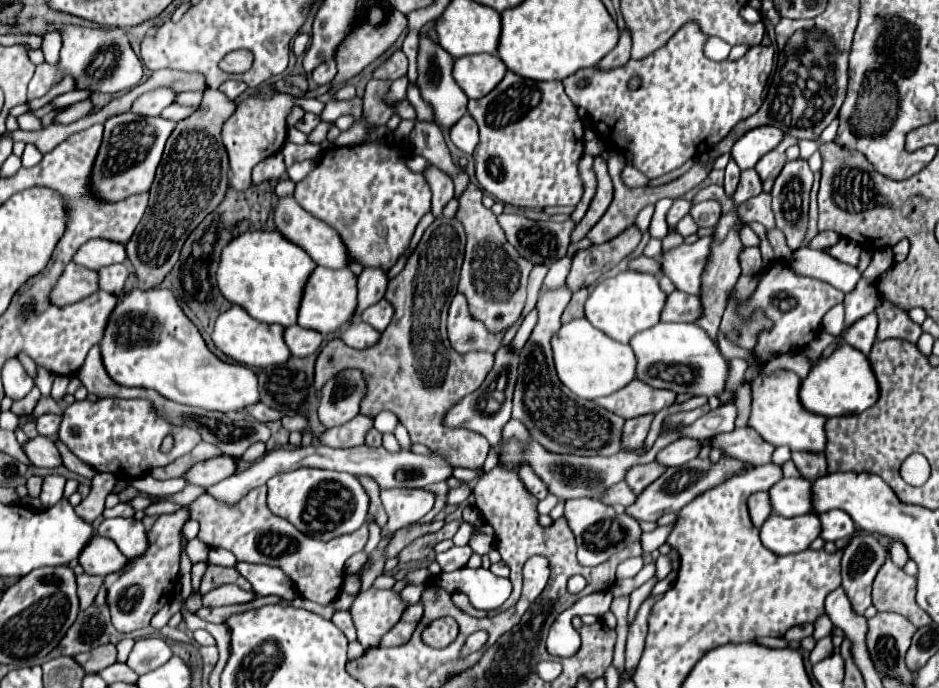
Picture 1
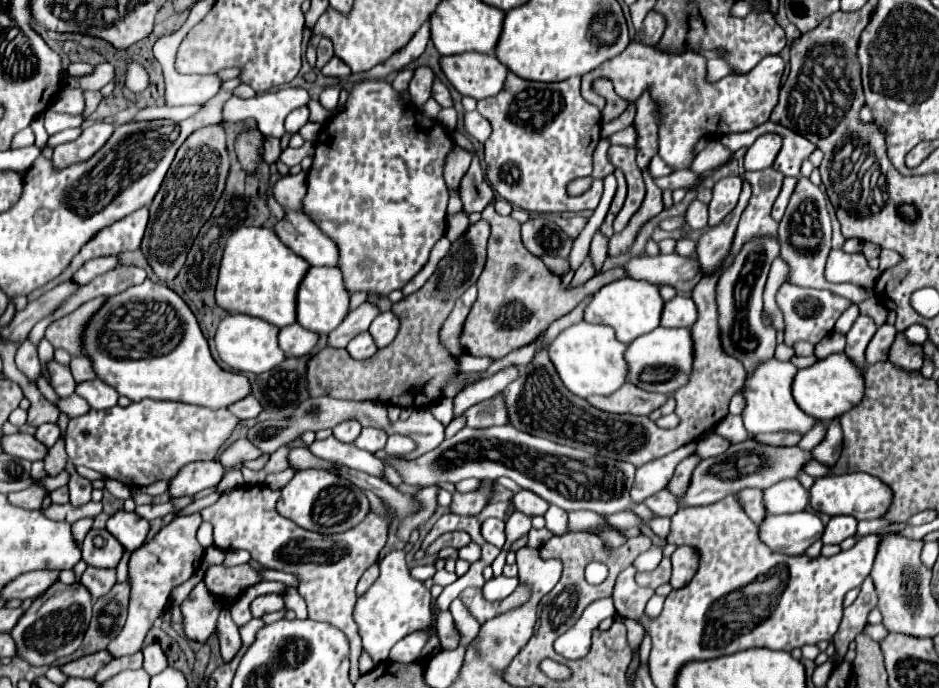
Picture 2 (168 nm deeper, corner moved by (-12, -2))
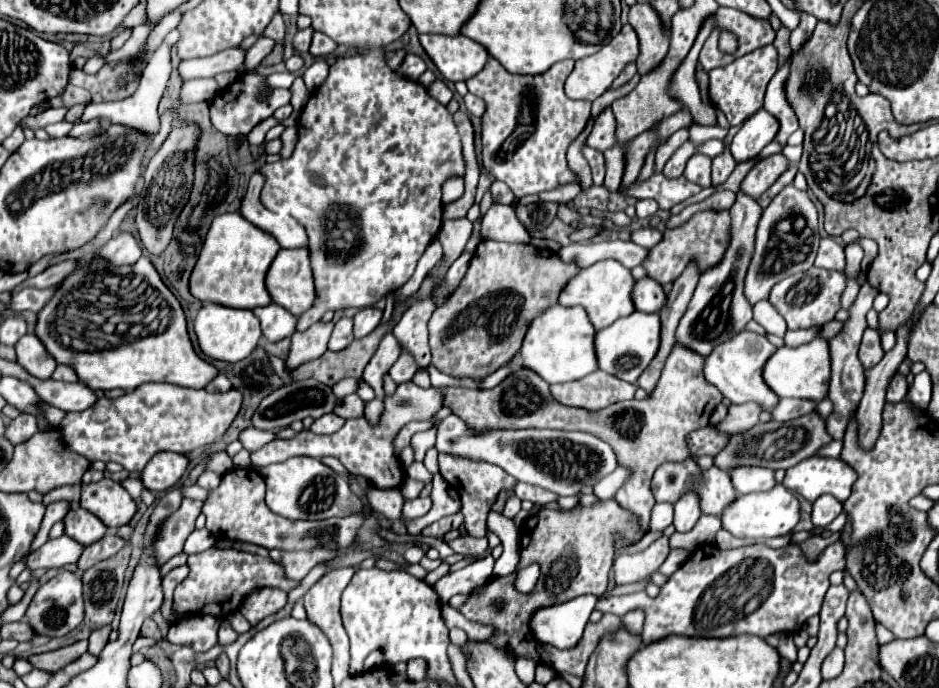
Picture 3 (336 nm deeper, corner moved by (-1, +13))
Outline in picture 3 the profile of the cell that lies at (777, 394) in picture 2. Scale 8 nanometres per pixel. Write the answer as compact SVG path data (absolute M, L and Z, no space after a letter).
M743 331L739 333L739 337L733 337L731 341L717 345L711 351L711 355L705 361L705 379L713 383L723 393L723 397L727 397L733 405L755 401L757 405L761 405L763 411L771 411L779 403L779 397L765 383L763 369L775 351L777 347L771 345L767 337L761 337L753 331Z

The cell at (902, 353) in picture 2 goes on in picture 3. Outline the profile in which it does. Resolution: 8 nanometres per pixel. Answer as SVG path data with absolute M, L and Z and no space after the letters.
M899 371L891 377L889 381L889 387L887 387L887 401L901 401L907 393L909 385L907 385L907 379L905 375L901 375Z

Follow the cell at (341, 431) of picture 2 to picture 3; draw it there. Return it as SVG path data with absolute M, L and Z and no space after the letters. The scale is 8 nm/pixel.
M331 413L331 415L327 415L327 417L319 417L319 419L315 419L315 423L311 425L311 431L313 431L313 433L329 435L329 433L339 431L339 429L343 427L343 423L345 423L345 419L341 419L341 417L337 417L335 413Z

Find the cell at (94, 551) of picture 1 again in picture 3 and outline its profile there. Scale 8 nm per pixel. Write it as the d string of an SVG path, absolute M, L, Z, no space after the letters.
M71 509L65 515L65 535L81 543L83 547L97 543L107 533L107 527L87 509Z

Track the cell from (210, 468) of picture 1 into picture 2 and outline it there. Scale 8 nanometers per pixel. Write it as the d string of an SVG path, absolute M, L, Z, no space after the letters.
M190 462L186 468L182 468L168 486L170 498L180 496L194 496L204 488L218 486L218 482L224 476L224 466L220 462Z

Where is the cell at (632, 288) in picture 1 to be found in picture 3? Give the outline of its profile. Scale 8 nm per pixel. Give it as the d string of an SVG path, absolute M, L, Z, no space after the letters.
M603 261L603 263L595 263L583 271L579 271L569 285L565 285L563 293L559 295L559 303L565 307L573 307L573 305L581 305L587 309L591 323L595 325L595 329L605 329L609 327L613 321L617 321L619 317L627 317L635 311L635 303L633 303L633 287L635 287L635 279L631 275L631 271L627 267L623 267L619 261Z

